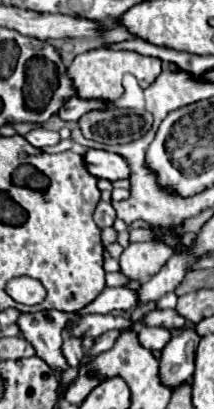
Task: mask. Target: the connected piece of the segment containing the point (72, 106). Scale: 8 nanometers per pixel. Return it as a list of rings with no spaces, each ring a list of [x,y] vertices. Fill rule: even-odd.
[[[71,97],[61,109],[59,109],[59,117],[67,123],[75,123],[81,115],[93,111],[93,109],[107,109],[109,105],[103,101],[89,101],[89,99],[81,99],[81,97]]]

